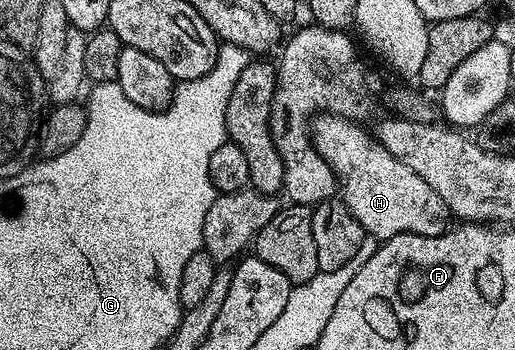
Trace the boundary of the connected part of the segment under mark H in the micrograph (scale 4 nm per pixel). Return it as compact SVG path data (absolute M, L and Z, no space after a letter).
M322 111L311 120L308 128L314 150L333 171L335 182L340 183L340 199L360 223L363 234L377 237L379 242L383 242L401 233L415 233L425 237L438 237L441 233L445 233L448 228L448 222L446 222L448 210L444 199L440 199L440 195L436 195L436 191L432 191L432 187L428 187L428 183L424 183L424 179L420 179L420 175L412 171L412 167L404 167L400 159L392 156L377 141L370 143L369 139L354 125L357 124L329 111Z

